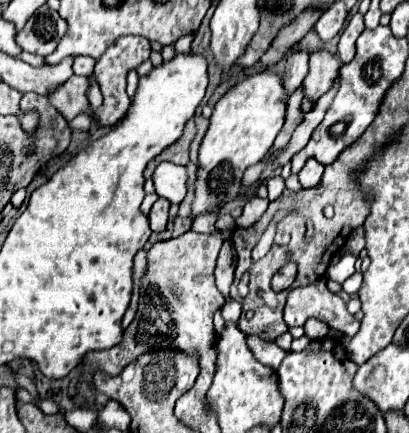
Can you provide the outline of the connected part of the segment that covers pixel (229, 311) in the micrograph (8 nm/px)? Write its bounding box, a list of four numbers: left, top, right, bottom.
[222,300,240,324]

